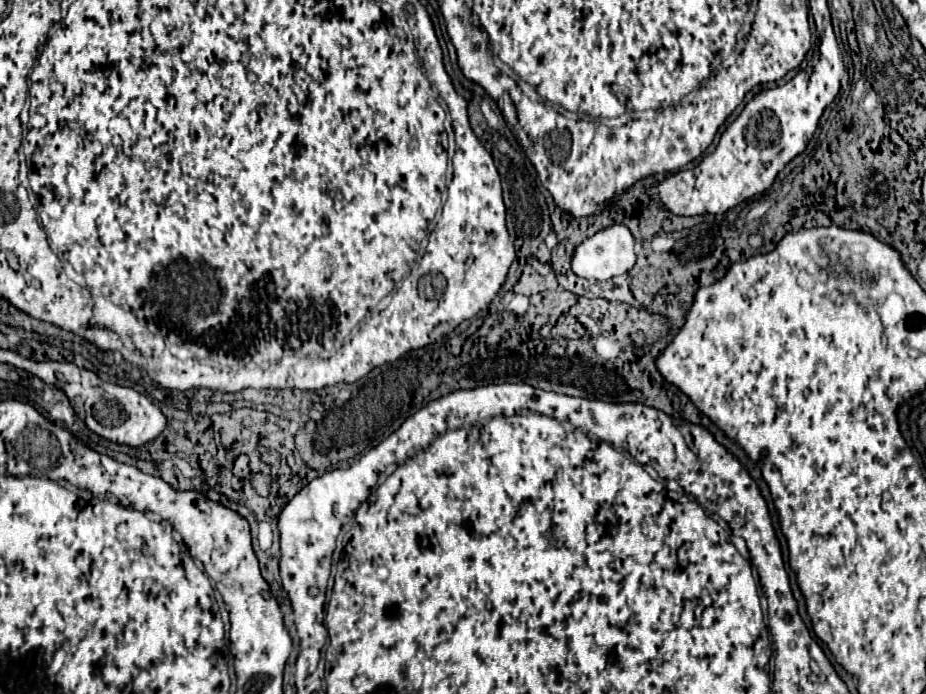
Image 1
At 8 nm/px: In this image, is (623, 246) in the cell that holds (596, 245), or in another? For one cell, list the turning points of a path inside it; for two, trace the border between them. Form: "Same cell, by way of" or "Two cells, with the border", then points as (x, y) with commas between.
Same cell, by way of (610, 246)

